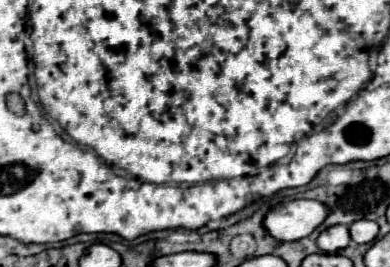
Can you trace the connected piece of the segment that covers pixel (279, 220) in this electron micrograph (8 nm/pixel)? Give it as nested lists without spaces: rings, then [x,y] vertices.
[[[294,199],[272,207],[264,219],[262,227],[278,241],[296,241],[308,237],[328,215],[328,209],[310,199]]]

